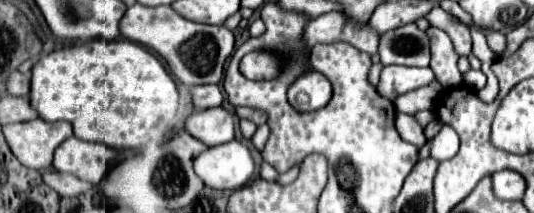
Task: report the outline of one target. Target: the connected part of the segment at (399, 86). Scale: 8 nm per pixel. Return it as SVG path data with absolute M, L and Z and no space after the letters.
M388 65L380 73L378 93L386 99L396 99L402 93L414 91L418 87L428 85L434 79L434 71L430 67L402 67Z

